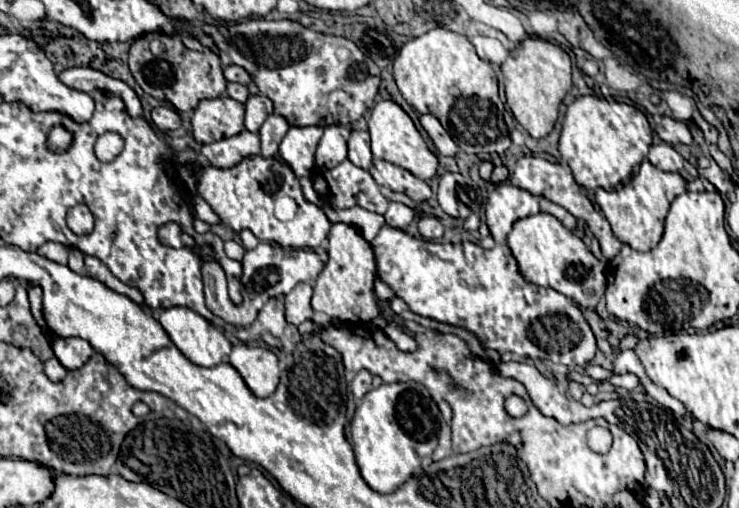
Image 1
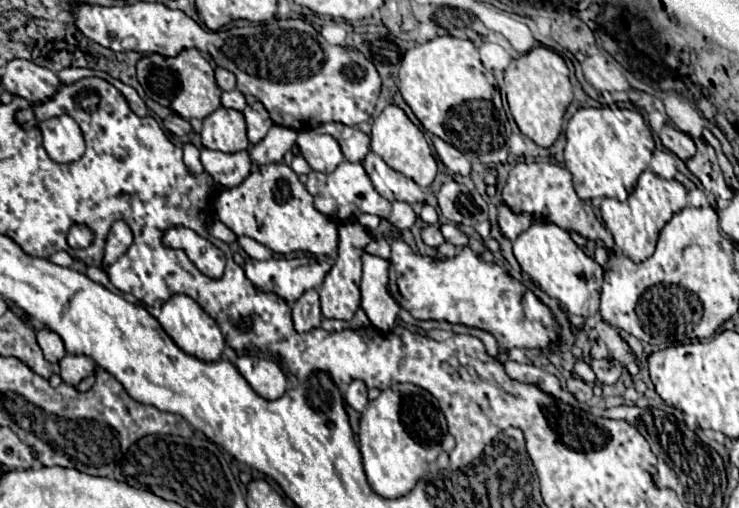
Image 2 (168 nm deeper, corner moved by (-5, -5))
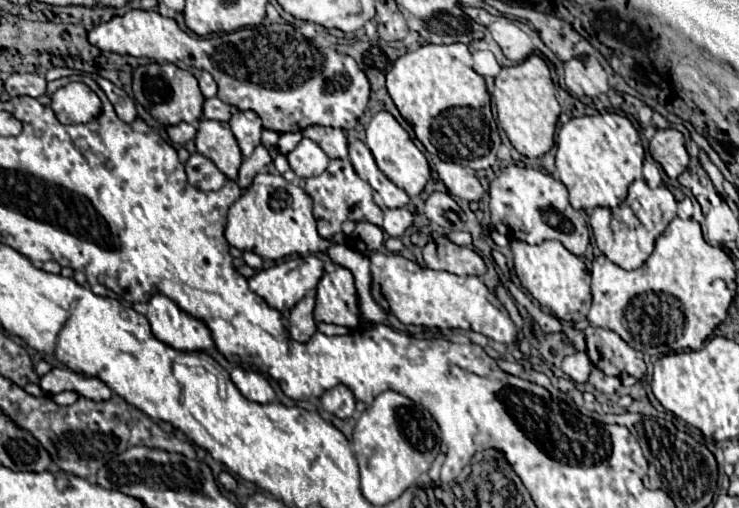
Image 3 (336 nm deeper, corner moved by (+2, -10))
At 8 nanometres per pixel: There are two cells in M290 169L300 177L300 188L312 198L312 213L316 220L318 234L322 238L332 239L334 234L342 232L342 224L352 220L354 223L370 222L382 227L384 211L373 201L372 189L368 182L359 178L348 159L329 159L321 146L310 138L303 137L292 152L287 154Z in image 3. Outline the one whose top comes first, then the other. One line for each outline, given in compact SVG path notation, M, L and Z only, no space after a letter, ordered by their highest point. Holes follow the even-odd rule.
M303 137L292 152L287 154L290 169L300 178L320 176L329 166L329 156L321 146L310 138Z
M330 159L329 166L323 174L313 178L300 178L303 188L312 198L312 213L316 220L318 234L322 238L332 239L334 234L342 232L342 224L352 220L354 223L370 222L382 227L384 211L373 201L372 189L368 182L359 178L348 159Z

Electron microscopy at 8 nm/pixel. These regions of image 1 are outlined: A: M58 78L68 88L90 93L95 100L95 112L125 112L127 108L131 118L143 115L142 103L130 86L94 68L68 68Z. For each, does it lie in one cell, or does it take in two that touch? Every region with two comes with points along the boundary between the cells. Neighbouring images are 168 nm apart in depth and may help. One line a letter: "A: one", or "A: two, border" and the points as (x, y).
A: two, border (90, 93), (94, 89), (108, 91), (116, 96), (125, 107)

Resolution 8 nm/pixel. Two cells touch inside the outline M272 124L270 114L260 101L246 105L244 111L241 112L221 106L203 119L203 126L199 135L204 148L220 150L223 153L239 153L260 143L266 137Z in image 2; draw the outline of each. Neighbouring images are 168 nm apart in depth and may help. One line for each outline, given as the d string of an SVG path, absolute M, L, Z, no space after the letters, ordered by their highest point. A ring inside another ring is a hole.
M260 101L246 105L241 113L244 115L244 120L246 120L246 132L251 146L260 143L266 137L270 127L272 127L273 122L270 114Z
M221 106L203 119L199 135L204 148L239 153L251 148L246 130L246 120L240 111Z

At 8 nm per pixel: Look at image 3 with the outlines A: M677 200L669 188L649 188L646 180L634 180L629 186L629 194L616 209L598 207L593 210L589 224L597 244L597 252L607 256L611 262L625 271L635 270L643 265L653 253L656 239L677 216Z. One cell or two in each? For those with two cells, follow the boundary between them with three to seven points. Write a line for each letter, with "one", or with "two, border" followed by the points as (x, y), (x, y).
A: one

